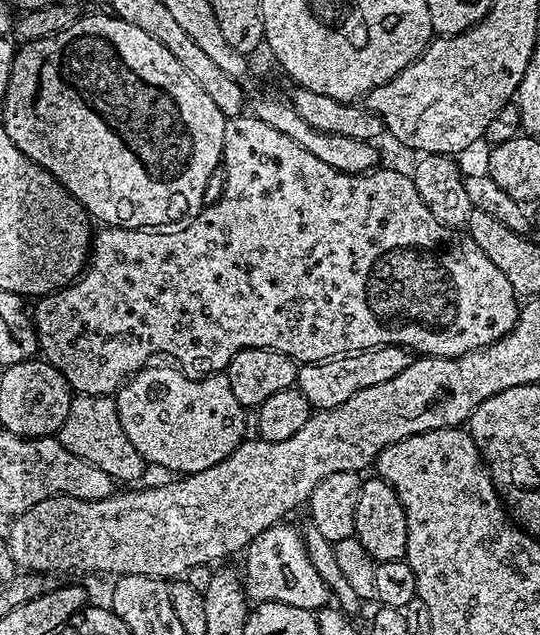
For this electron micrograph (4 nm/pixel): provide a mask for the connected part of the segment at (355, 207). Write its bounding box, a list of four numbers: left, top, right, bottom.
[33,115,521,397]

